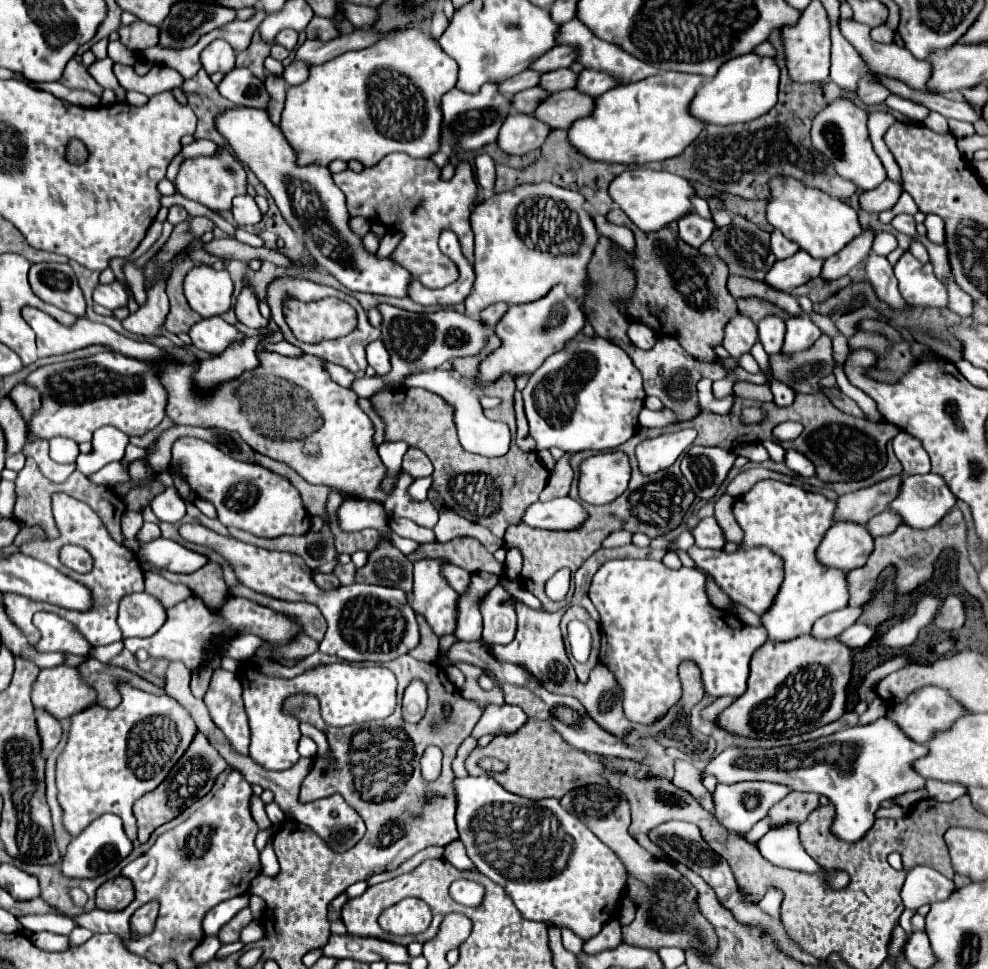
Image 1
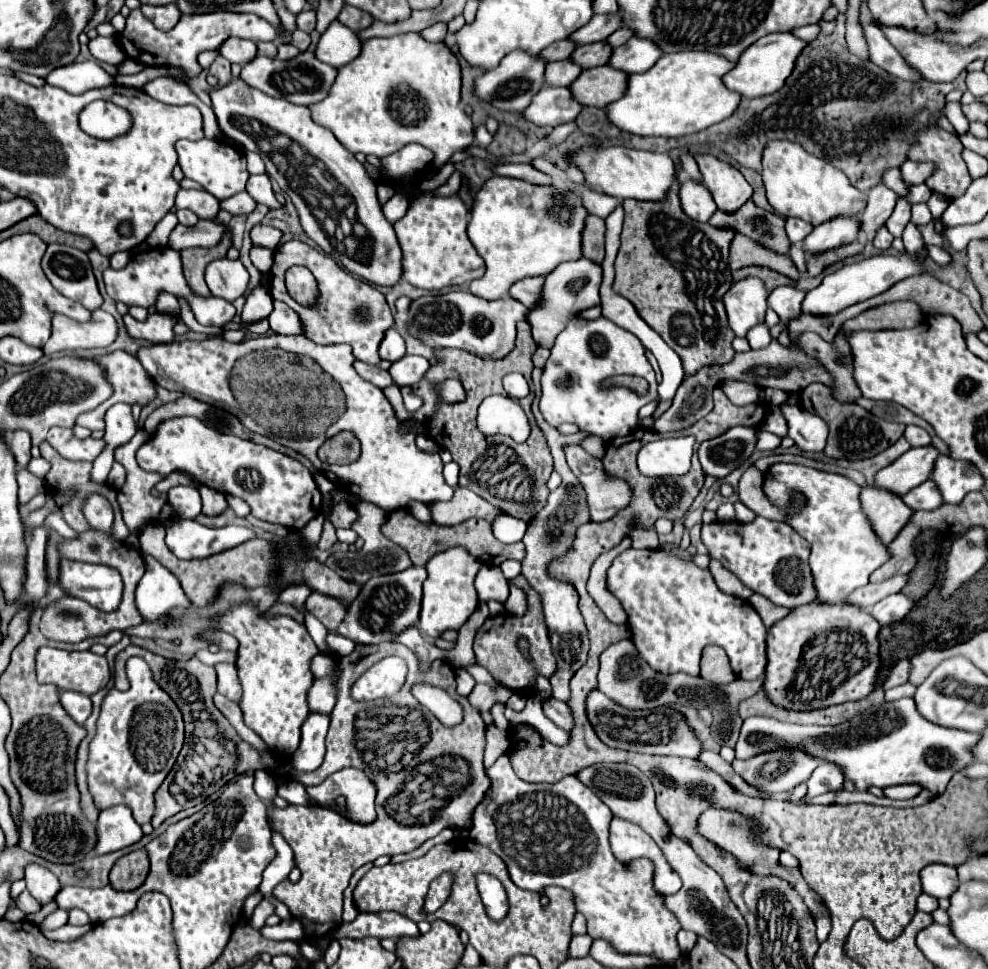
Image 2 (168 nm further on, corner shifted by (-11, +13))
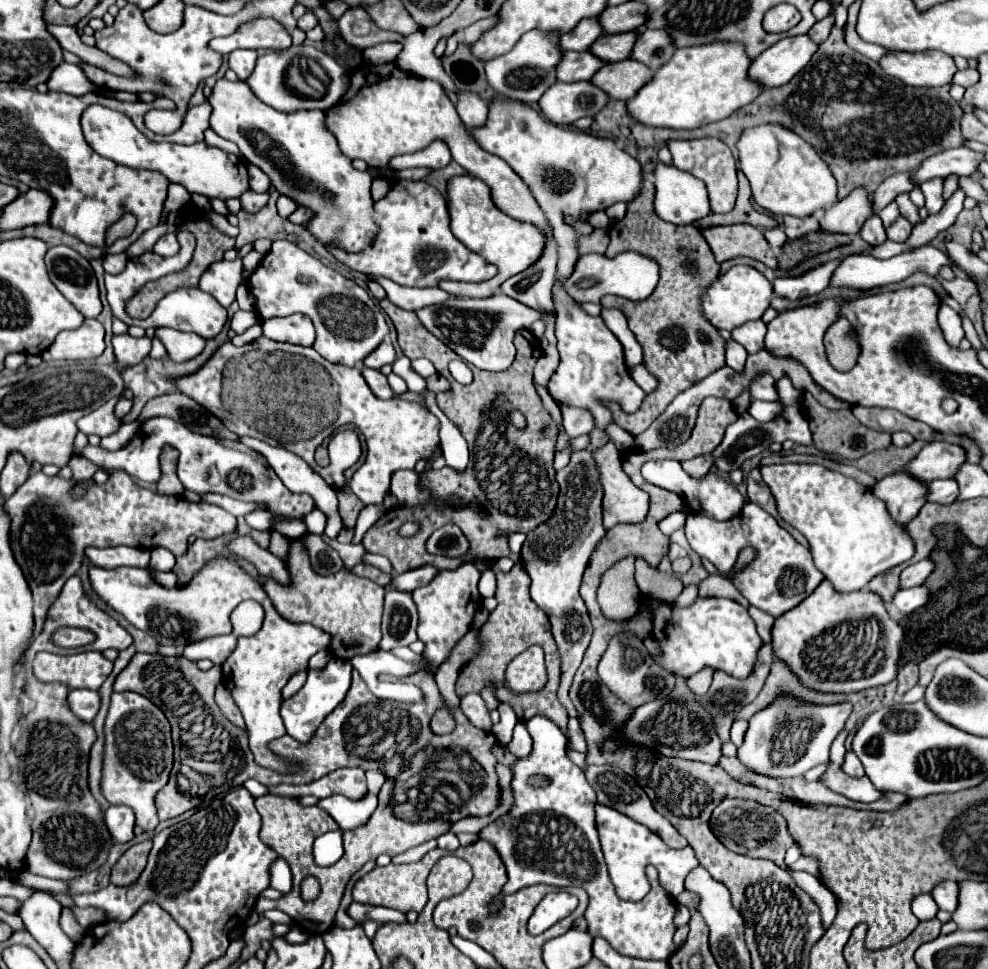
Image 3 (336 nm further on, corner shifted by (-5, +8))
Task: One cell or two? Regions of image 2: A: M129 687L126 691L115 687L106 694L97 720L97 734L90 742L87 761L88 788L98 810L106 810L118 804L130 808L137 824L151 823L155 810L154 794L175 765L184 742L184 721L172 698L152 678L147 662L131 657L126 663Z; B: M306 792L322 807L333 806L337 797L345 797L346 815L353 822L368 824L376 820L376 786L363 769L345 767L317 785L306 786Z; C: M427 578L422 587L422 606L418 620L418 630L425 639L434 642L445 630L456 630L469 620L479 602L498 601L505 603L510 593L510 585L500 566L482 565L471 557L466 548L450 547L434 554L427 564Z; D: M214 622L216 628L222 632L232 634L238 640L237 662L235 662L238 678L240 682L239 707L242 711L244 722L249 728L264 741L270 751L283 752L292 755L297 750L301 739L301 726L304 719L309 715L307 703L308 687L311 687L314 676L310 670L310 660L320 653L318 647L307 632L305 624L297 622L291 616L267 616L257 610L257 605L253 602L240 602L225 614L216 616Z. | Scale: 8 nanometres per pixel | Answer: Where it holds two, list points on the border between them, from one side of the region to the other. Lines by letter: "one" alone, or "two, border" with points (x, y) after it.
A: one
B: one
C: two, border (482, 565), (473, 581), (477, 598), (480, 601)
D: one

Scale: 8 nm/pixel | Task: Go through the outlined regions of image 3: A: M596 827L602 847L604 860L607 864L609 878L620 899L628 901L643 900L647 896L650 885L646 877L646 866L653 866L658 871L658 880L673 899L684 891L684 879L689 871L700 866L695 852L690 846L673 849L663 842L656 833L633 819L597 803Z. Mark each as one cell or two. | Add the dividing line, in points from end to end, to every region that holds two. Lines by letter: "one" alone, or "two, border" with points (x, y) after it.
A: one

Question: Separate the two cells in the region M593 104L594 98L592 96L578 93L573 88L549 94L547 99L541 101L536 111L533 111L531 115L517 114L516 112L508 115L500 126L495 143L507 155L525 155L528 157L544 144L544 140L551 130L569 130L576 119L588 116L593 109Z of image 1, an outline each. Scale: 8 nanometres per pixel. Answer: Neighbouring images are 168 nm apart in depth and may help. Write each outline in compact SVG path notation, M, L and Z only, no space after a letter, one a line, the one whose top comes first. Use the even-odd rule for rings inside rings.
M572 88L549 94L531 114L538 121L548 125L550 130L569 130L576 119L588 116L593 109L593 104L592 96L578 93Z
M513 112L502 122L495 143L507 155L528 157L544 144L550 131L548 125L532 117L532 114Z

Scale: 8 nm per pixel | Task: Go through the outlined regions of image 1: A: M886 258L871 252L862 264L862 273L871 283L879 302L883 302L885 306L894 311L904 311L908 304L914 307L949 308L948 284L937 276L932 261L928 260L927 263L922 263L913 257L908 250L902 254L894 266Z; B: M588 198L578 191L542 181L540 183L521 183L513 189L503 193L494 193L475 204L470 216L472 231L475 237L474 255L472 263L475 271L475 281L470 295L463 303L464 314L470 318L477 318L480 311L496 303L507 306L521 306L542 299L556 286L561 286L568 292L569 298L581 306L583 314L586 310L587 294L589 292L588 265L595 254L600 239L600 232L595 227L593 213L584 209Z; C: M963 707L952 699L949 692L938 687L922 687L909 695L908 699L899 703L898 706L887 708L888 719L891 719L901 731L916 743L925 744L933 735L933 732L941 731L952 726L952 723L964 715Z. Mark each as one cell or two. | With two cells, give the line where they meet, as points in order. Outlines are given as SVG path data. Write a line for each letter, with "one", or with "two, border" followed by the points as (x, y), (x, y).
A: two, border (893, 266), (892, 269), (899, 293), (909, 303)
B: one
C: one

